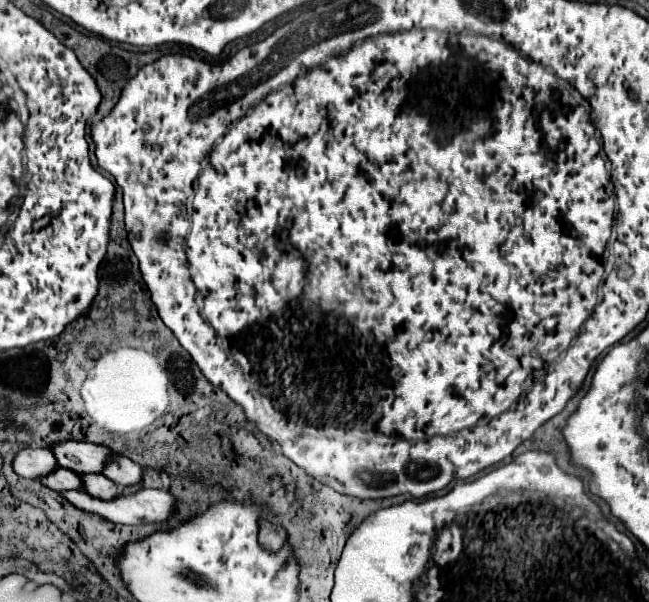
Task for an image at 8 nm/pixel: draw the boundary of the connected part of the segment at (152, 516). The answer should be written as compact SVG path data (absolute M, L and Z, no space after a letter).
M138 489L132 495L116 495L116 499L112 501L100 501L98 497L88 497L88 493L84 491L60 491L60 495L64 499L68 499L68 503L72 503L74 507L82 509L82 511L90 511L96 513L112 523L126 523L126 525L140 525L140 523L156 523L156 521L166 521L172 513L172 505L174 499L168 491L160 491L160 489Z

